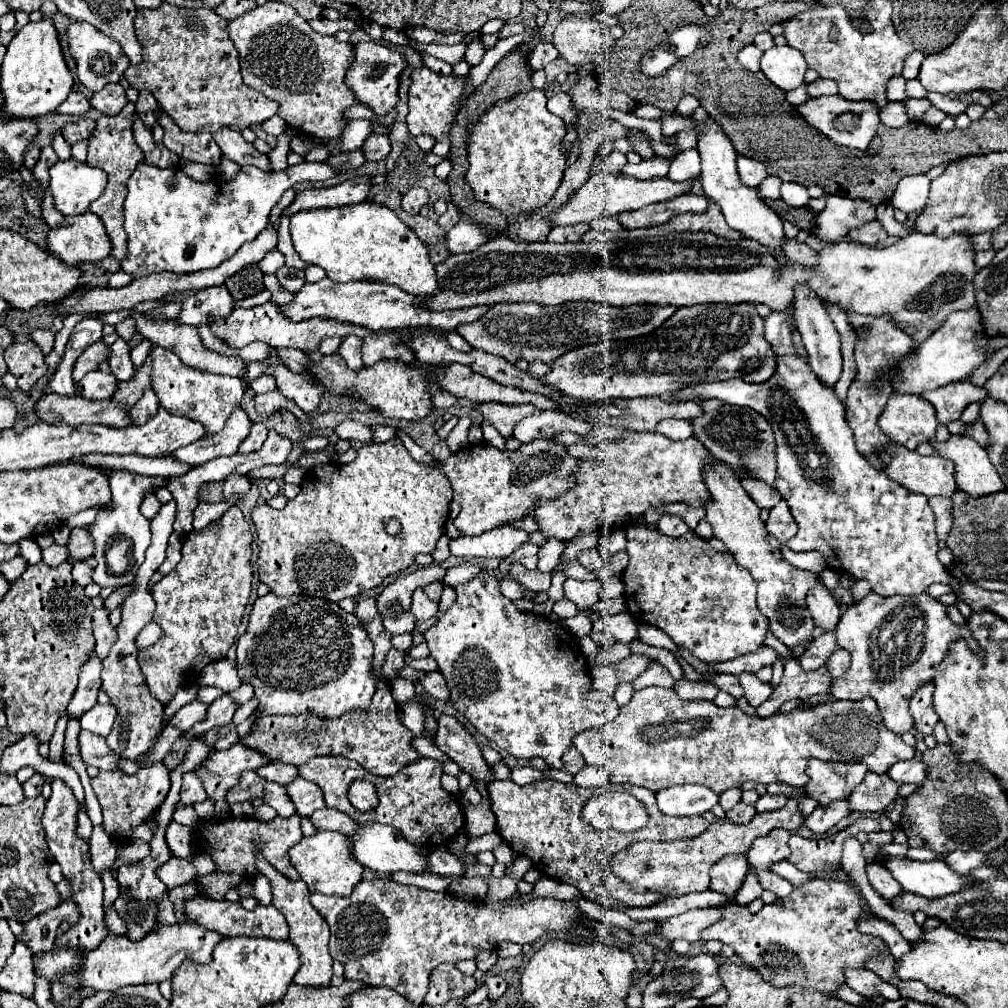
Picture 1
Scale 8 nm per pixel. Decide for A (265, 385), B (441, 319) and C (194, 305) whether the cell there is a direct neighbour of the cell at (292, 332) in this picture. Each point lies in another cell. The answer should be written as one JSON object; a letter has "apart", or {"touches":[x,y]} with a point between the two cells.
{"A":"apart","B":{"touches":[323,318]},"C":{"touches":[223,318]}}

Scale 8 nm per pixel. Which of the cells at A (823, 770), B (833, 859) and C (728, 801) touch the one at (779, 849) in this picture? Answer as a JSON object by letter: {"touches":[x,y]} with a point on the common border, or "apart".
{"A":"apart","B":{"touches":[788,846]},"C":"apart"}

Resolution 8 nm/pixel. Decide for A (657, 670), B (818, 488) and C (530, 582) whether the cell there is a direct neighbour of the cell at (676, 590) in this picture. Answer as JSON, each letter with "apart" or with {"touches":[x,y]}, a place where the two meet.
{"A":"apart","B":"apart","C":"apart"}

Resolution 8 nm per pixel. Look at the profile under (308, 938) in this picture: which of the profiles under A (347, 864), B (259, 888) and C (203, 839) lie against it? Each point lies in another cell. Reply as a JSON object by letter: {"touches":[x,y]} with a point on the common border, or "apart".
{"A":{"touches":[306,884]},"B":{"touches":[270,886]},"C":{"touches":[273,867]}}

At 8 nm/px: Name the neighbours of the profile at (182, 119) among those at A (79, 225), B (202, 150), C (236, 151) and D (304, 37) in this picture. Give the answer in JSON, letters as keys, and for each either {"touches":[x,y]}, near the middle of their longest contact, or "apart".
{"A":"apart","B":{"touches":[180,127]},"C":{"touches":[227,129]},"D":{"touches":[241,72]}}

